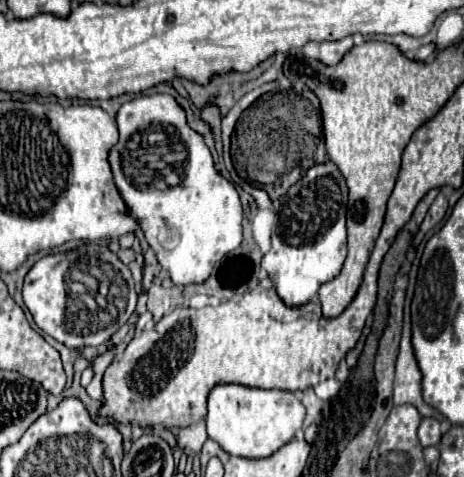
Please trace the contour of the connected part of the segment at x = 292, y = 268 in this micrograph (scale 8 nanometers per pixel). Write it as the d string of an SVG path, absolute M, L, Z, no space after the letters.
M332 163L314 165L278 201L278 221L272 231L272 249L262 259L262 269L288 307L316 299L320 285L332 281L346 259L346 203L348 187Z

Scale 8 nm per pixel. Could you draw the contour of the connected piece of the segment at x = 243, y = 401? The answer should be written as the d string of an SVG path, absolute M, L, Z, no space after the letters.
M216 385L208 395L208 437L226 453L246 459L264 459L290 443L302 427L306 409L298 397L280 389L250 389L244 385Z

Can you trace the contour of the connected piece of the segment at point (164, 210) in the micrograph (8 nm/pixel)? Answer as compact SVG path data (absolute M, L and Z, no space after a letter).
M140 95L128 103L124 103L116 115L116 123L118 123L118 131L120 131L120 141L114 145L114 149L110 151L110 165L112 165L112 173L114 173L114 181L116 181L116 187L120 189L130 213L140 221L140 227L146 235L146 241L148 245L156 251L156 257L158 257L158 263L162 265L162 269L166 269L172 277L172 283L174 285L192 285L192 283L204 283L214 265L216 263L224 261L225 257L232 249L236 249L240 243L242 243L242 203L240 203L240 197L236 193L236 189L214 169L214 163L212 163L212 155L208 151L208 147L204 145L204 139L202 135L198 135L196 131L192 131L188 125L186 125L186 115L184 115L184 109L174 101L174 97L170 95Z

